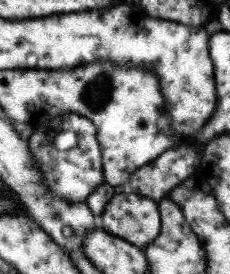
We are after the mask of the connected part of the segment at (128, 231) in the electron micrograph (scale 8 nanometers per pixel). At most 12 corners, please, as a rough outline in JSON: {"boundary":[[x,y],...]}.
{"boundary":[[114,194],[102,229],[139,249],[160,233],[157,202]]}

